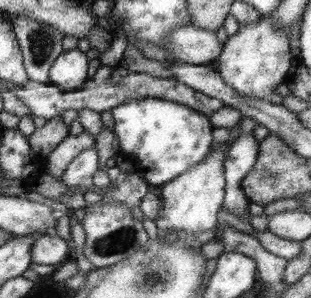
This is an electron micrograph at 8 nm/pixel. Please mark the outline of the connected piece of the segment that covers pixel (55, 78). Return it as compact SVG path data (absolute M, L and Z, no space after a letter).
M78 48L61 53L49 70L50 81L63 91L78 90L89 80L89 61L92 53Z

